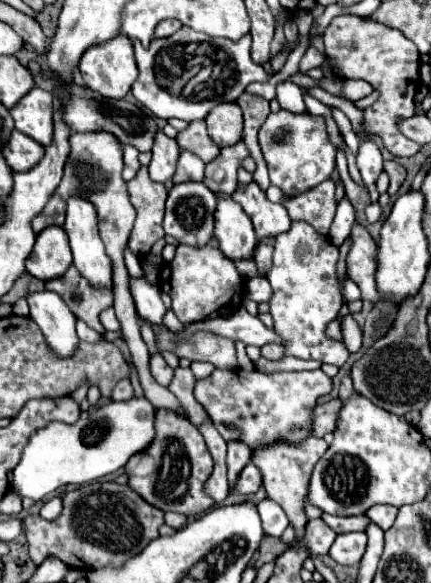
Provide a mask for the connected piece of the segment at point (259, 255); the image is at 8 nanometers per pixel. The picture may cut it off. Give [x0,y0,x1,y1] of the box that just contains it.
[254,237,276,277]

